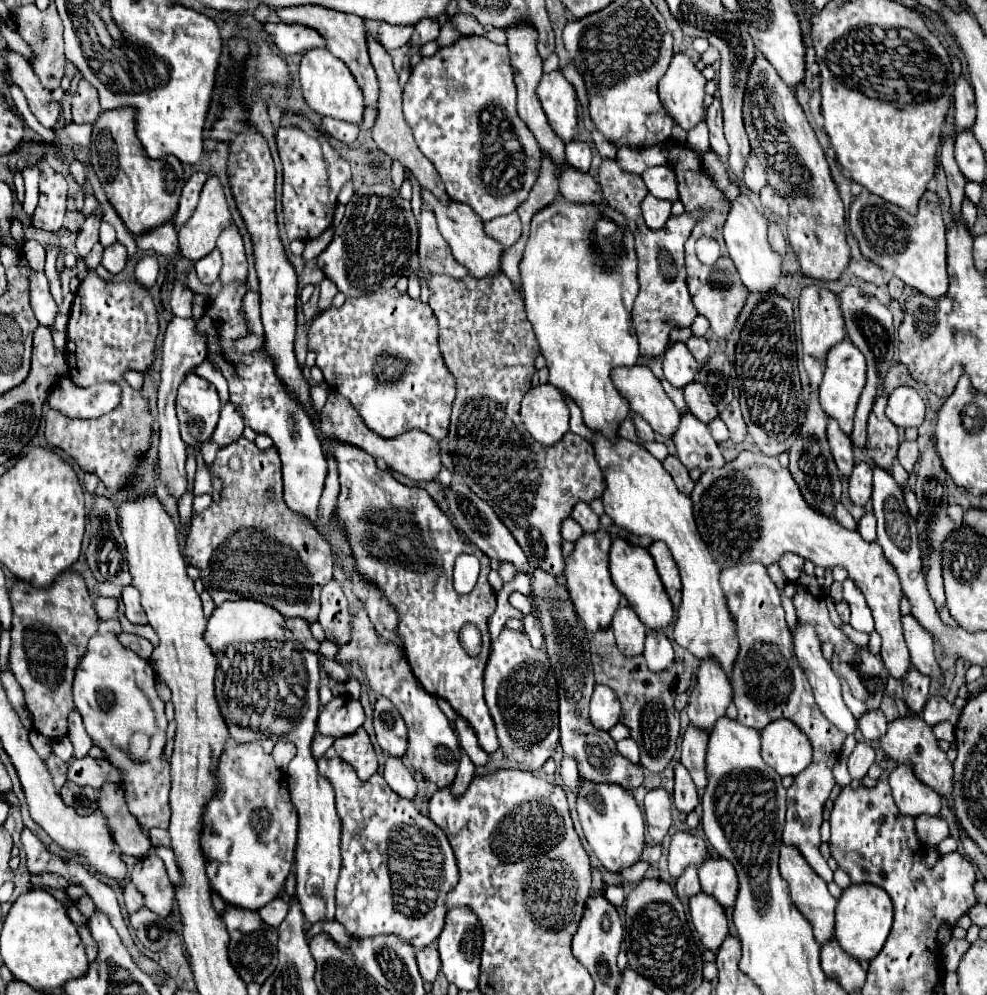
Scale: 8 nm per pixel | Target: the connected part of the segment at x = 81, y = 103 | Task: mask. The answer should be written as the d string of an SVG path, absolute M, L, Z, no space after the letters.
M80 79L74 101L72 101L74 123L78 123L78 125L94 123L100 113L102 113L102 107L98 103L98 91L94 91L94 87L90 87L90 83Z

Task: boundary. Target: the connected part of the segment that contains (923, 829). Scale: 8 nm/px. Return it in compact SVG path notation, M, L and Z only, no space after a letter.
M918 815L916 819L916 835L922 845L936 847L940 841L948 837L948 825L942 817L932 815Z

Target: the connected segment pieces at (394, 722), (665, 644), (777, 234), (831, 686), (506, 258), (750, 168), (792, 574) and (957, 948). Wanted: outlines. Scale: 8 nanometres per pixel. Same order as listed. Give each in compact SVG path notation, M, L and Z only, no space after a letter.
M378 697L374 705L374 731L378 745L384 753L392 757L402 757L406 753L406 725L398 709L386 697Z
M660 631L646 633L644 659L646 659L648 669L654 673L662 673L674 663L674 651L672 651L672 645L664 633L660 633Z
M770 225L770 245L774 247L776 253L780 255L786 253L786 237L782 235L782 231L776 225Z
M798 625L796 633L794 633L794 651L796 651L796 659L798 663L802 665L810 685L812 685L812 691L814 691L814 697L816 697L816 703L818 707L822 709L822 713L844 733L844 735L854 735L856 733L856 717L846 709L844 701L842 701L842 693L840 693L840 681L836 677L836 673L830 669L830 663L822 657L822 651L820 651L820 643L818 643L818 637L816 637L816 631L814 627L808 627L808 625Z
M521 236L520 239L510 249L504 251L504 255L500 257L500 269L506 275L510 275L510 279L514 279L516 287L520 287L518 283L518 263L522 259L526 241L528 236Z
M752 153L750 161L748 161L748 165L746 165L746 185L748 185L748 189L750 189L752 193L760 193L762 187L766 185L764 167L758 163L758 159L754 157L754 153Z
M786 553L786 555L780 557L778 565L780 565L780 569L784 571L784 575L788 577L788 581L794 581L794 579L798 579L798 575L802 573L804 559L798 557L798 555L790 555L790 553Z
M950 939L944 947L944 967L946 971L956 971L960 957L966 953L970 943L966 939Z

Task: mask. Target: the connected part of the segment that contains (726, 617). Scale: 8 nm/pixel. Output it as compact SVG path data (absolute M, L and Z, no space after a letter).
M592 431L592 447L598 467L602 469L606 479L606 489L602 493L606 515L610 515L618 527L624 527L636 537L664 541L670 547L672 557L680 569L682 603L678 607L678 617L674 623L676 643L698 659L710 655L716 657L724 671L730 675L738 653L736 629L718 583L720 567L710 559L710 553L706 551L706 545L698 535L690 497L682 495L674 487L674 479L662 467L662 463L638 443L622 437L608 439L600 431Z

